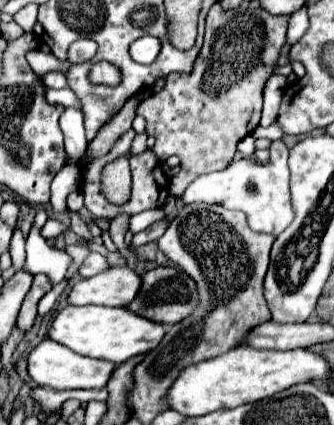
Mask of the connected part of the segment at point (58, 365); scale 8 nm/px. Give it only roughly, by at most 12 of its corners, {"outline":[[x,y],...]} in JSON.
{"outline":[[45,339],[27,369],[51,389],[101,389],[111,361]]}

